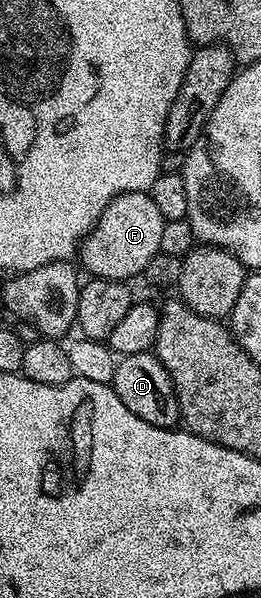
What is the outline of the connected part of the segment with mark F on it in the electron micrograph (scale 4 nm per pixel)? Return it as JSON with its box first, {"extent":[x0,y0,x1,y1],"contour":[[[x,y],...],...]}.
{"extent":[78,192,166,282],"contour":[[[126,192],[118,195],[105,208],[98,227],[82,241],[78,251],[78,259],[83,264],[81,267],[86,268],[95,279],[126,282],[136,275],[139,277],[152,258],[161,253],[160,241],[165,225],[166,220],[149,193]]]}

